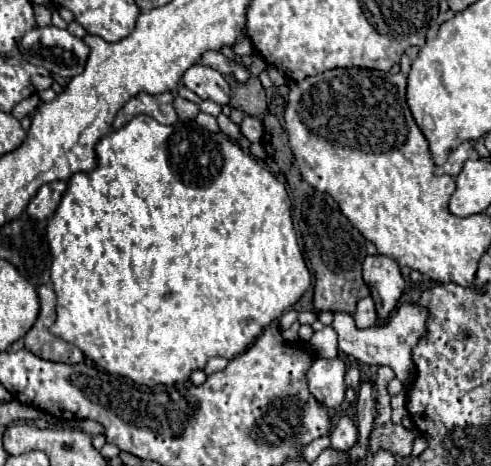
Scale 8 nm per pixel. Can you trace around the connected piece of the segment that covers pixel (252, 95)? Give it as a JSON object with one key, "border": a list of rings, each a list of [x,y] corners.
{"border":[[[249,74],[247,82],[239,82],[235,76],[225,76],[231,86],[231,108],[241,110],[249,116],[263,116],[267,112],[265,90],[255,74]]]}

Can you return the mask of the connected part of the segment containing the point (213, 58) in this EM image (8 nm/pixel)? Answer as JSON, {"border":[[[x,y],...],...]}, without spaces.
{"border":[[[209,50],[209,52],[201,54],[199,64],[205,64],[205,66],[209,66],[209,68],[221,72],[221,74],[233,74],[237,70],[237,64],[233,60],[225,58],[221,52],[215,52],[215,50]]]}

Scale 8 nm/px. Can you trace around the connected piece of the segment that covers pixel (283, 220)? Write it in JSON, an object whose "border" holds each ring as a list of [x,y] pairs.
{"border":[[[135,116],[123,128],[107,134],[95,146],[97,166],[91,172],[77,172],[71,176],[67,192],[63,194],[55,214],[47,224],[47,240],[53,256],[51,282],[57,294],[57,320],[51,326],[55,336],[75,344],[89,360],[107,370],[131,378],[135,384],[155,388],[157,384],[173,386],[189,380],[191,372],[203,370],[213,356],[235,358],[245,352],[255,338],[283,312],[287,312],[309,288],[311,274],[297,244],[297,234],[291,220],[291,200],[285,186],[265,168],[261,168],[251,154],[225,134],[213,134],[197,122],[175,122],[171,126],[159,124],[151,116]]]}

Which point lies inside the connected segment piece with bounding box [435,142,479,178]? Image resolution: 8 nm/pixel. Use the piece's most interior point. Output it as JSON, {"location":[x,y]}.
{"location":[452,167]}

